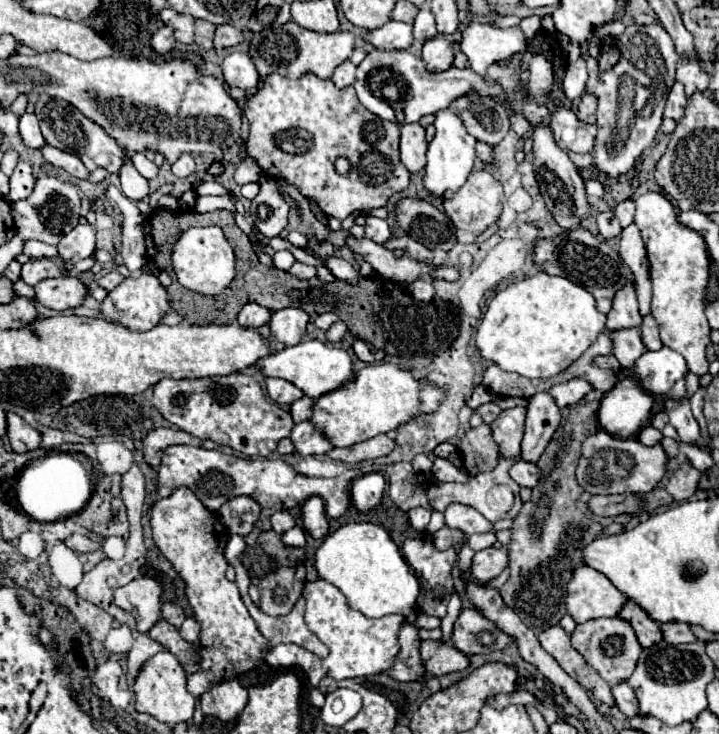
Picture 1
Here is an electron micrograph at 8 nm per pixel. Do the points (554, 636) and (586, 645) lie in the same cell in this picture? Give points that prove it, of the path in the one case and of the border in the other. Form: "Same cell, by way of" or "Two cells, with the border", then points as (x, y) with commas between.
Two cells, with the border (570, 634), (571, 645), (597, 671), (601, 679), (604, 679), (612, 688)

